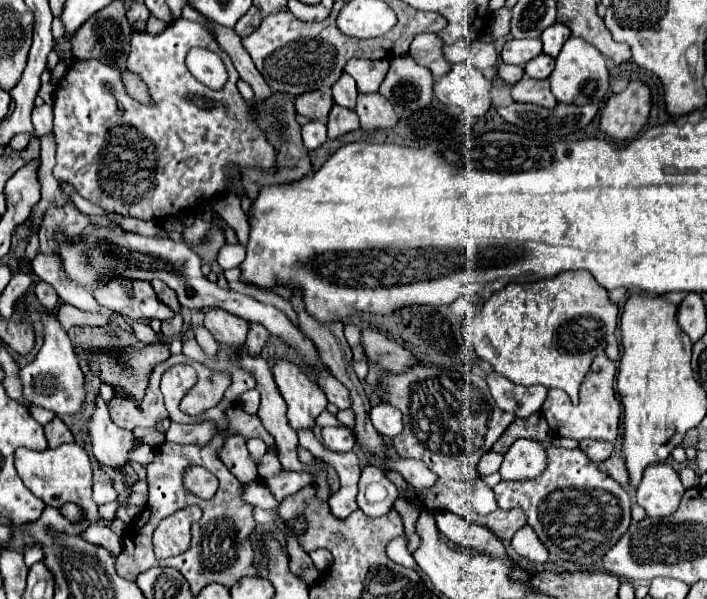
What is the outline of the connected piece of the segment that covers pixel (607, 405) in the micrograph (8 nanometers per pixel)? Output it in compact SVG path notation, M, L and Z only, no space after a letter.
M595 356L591 370L585 374L585 380L579 388L579 404L573 406L567 400L567 394L561 390L549 390L547 400L543 402L541 414L549 420L549 428L555 436L573 438L573 440L607 440L615 442L619 434L619 418L621 418L621 404L615 398L615 364L605 356Z

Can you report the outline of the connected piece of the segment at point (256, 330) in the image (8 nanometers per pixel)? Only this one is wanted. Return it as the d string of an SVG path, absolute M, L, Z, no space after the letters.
M249 324L249 334L247 334L247 350L249 350L249 356L257 356L261 352L261 348L265 346L269 338L269 332L265 332L265 326L263 324Z

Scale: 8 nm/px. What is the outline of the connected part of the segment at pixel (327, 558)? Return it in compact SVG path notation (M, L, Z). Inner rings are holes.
M315 550L315 552L311 552L309 556L311 556L313 564L315 564L321 572L325 572L325 570L329 568L329 564L333 564L333 558L331 558L331 552L329 552L329 550Z

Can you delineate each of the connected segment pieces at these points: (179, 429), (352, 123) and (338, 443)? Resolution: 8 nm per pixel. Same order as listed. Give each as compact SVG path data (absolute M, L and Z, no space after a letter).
M171 422L169 430L165 432L167 442L175 442L175 444L205 446L213 436L215 436L215 422L201 422L201 424L175 424L175 422Z
M333 104L329 118L327 118L327 128L329 128L329 138L339 138L347 132L353 132L359 128L357 114L349 108L341 108L341 106Z
M323 428L323 444L333 452L349 452L355 446L355 436L347 428Z

